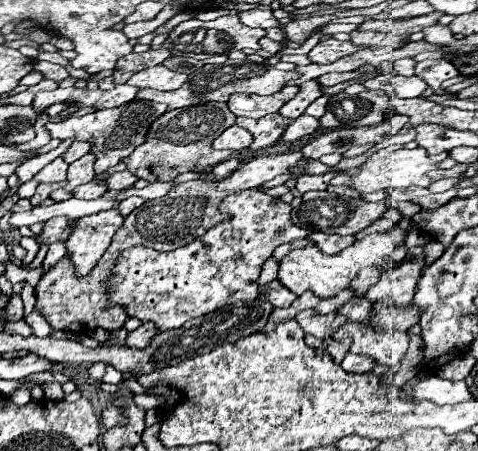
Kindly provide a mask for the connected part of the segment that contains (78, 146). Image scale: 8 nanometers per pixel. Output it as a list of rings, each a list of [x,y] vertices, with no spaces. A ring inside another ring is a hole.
[[[72,142],[70,148],[62,154],[62,160],[64,160],[66,164],[72,164],[74,160],[82,158],[86,152],[90,152],[90,144],[88,144],[88,142]]]

